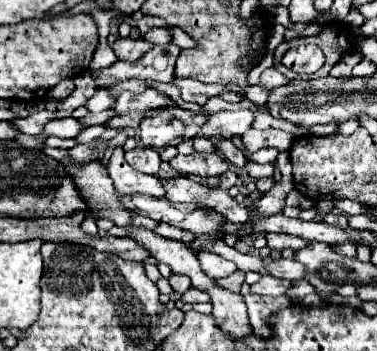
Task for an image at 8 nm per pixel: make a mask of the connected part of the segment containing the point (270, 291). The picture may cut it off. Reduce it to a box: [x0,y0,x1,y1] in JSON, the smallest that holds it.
[250,274,294,296]

